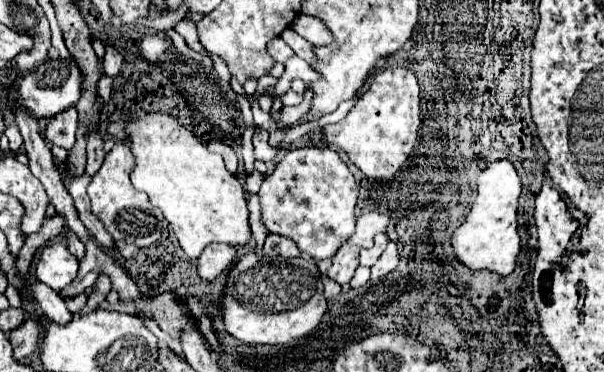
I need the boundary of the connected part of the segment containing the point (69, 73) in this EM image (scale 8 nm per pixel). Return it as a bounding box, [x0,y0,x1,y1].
[17,58,81,118]

